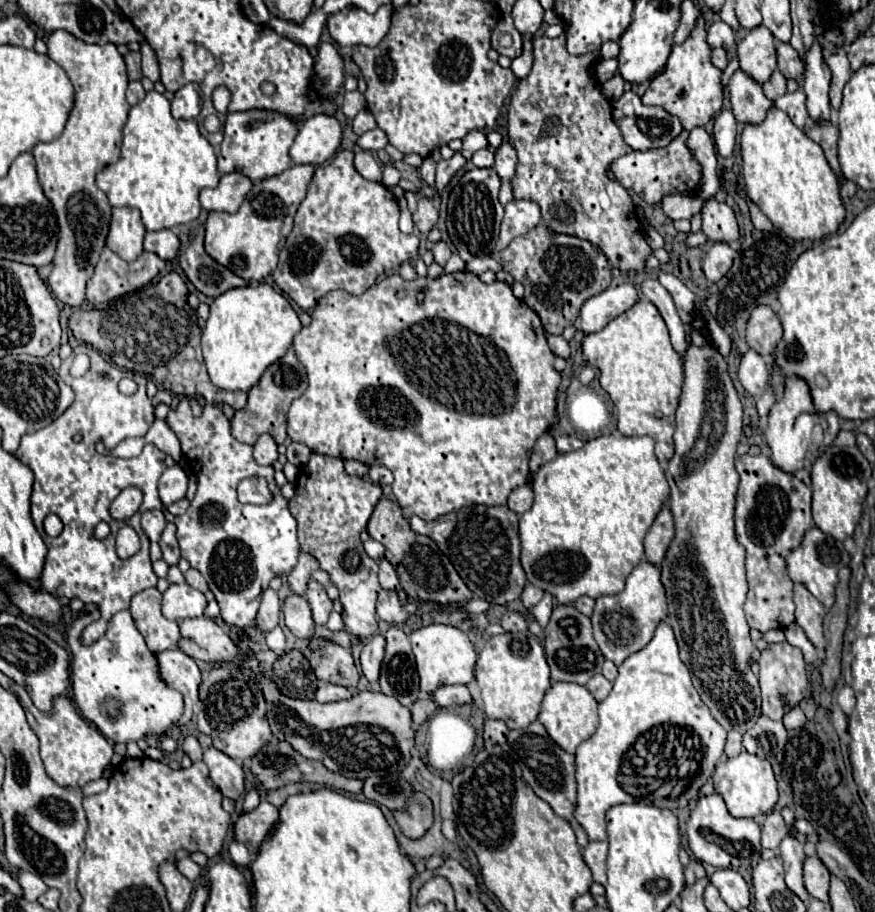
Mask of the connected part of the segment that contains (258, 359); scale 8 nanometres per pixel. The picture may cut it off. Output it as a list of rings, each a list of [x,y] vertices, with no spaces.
[[[266,283],[222,293],[210,303],[210,317],[202,331],[202,355],[210,381],[224,391],[250,391],[268,365],[284,357],[300,329],[300,319],[288,299]]]

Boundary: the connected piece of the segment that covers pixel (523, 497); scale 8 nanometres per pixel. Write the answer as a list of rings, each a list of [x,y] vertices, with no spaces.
[[[524,483],[524,485],[516,487],[516,489],[510,493],[510,497],[508,497],[508,507],[510,507],[514,513],[522,515],[522,513],[526,513],[526,511],[532,507],[532,501],[534,501],[532,485],[530,485],[530,483]]]

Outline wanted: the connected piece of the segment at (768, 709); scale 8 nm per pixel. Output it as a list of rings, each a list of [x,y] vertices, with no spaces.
[[[788,641],[784,643],[772,643],[768,649],[764,649],[758,657],[760,665],[760,689],[762,689],[762,713],[770,719],[782,719],[792,707],[796,707],[808,689],[806,679],[806,665],[802,659],[802,651],[798,647],[792,647]]]

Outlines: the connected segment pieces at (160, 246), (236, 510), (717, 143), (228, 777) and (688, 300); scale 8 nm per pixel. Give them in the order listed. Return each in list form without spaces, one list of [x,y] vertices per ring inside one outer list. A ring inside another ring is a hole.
[[[162,229],[162,231],[148,231],[144,239],[144,249],[150,253],[156,253],[164,261],[172,261],[178,255],[180,241],[174,231]]]
[[[184,397],[178,405],[178,409],[172,409],[166,417],[168,425],[172,425],[172,431],[182,443],[182,453],[188,461],[194,463],[194,471],[198,475],[198,491],[188,507],[188,511],[174,519],[178,527],[178,543],[182,557],[202,573],[202,577],[208,581],[210,591],[214,593],[218,605],[220,605],[220,617],[228,625],[236,627],[252,627],[256,625],[256,613],[258,613],[258,599],[264,589],[268,589],[268,583],[272,577],[280,577],[284,573],[290,573],[292,567],[298,561],[300,545],[296,539],[296,519],[290,515],[288,501],[280,495],[280,487],[274,483],[274,469],[272,467],[260,467],[252,457],[252,445],[240,443],[232,431],[230,421],[224,417],[222,409],[216,409],[216,405],[206,405],[200,417],[194,417],[190,411],[190,401]],[[248,477],[262,477],[268,481],[268,489],[272,495],[272,501],[266,505],[252,505],[252,503],[238,503],[236,487],[242,479]]]
[[[720,111],[714,119],[714,147],[720,157],[730,157],[736,145],[736,119],[732,111]]]
[[[210,747],[204,751],[204,763],[210,769],[210,779],[214,785],[228,799],[238,799],[244,793],[244,771],[232,757],[218,751],[216,747]]]
[[[660,271],[658,273],[658,281],[672,295],[674,305],[678,309],[678,315],[680,315],[682,323],[688,325],[688,317],[692,317],[692,309],[696,309],[696,295],[676,275],[672,275],[672,273]]]

